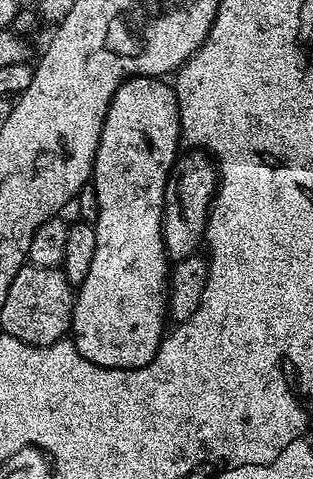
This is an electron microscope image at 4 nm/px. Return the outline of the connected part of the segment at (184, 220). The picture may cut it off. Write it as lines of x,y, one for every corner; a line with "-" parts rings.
197,149
187,150
174,160
174,170
166,182
166,204
162,207
162,240
166,254
171,260
187,259
203,246
206,237
206,218
210,215
210,204
214,202
214,192
218,189
218,172
215,167
214,160
206,152

